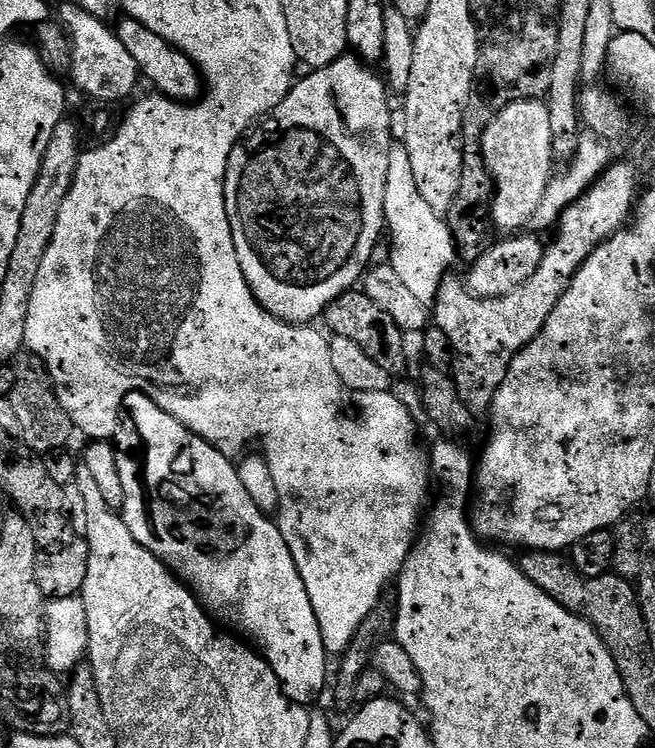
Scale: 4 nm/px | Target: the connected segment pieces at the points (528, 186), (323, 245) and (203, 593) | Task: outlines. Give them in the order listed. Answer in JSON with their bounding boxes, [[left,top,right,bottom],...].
[[480,100,554,233],[224,54,394,325],[114,392,330,705]]

